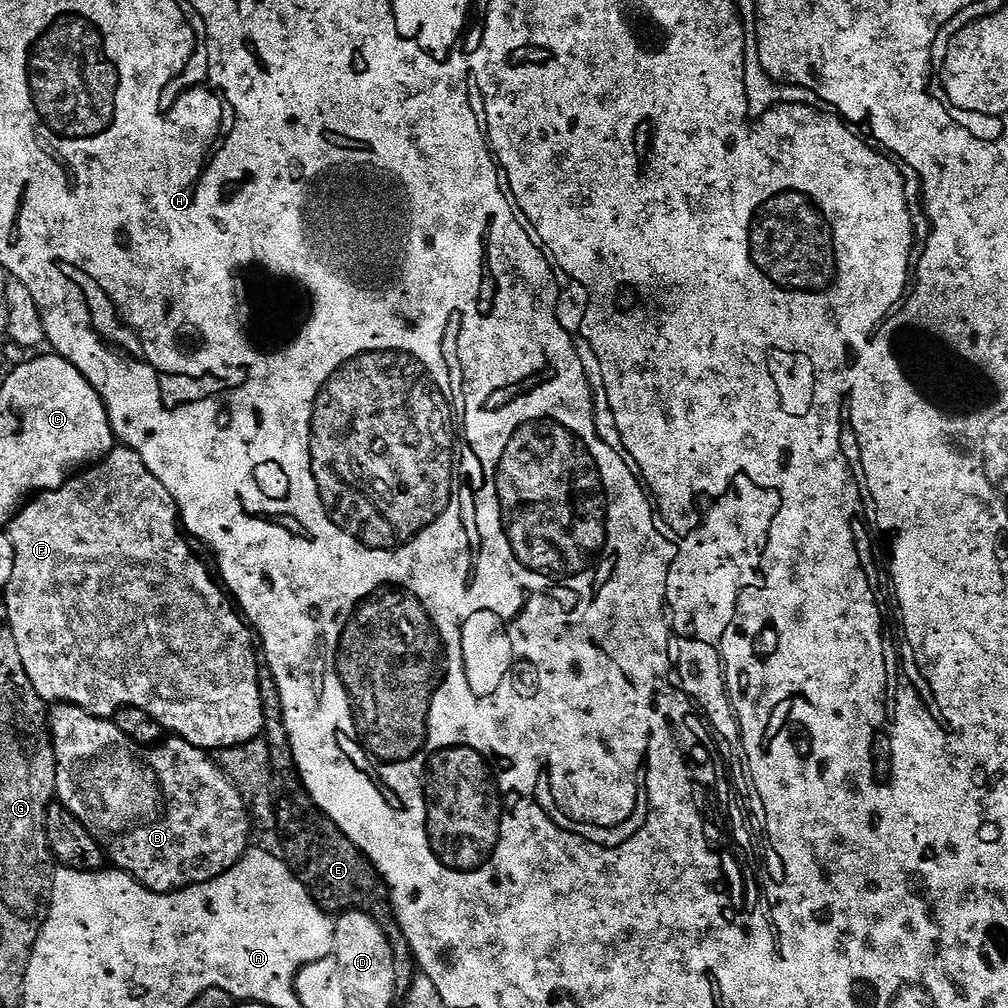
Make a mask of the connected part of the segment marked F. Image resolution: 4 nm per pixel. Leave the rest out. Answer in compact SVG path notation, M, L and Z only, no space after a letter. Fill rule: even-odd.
M123 446L113 448L112 453L103 457L95 466L65 480L61 488L39 493L35 498L29 499L12 517L12 523L7 525L6 531L16 551L14 574L2 592L2 602L8 611L6 624L7 627L12 627L11 643L18 658L22 658L24 676L30 678L32 691L37 692L45 702L49 705L73 704L86 710L91 716L101 718L115 717L119 708L138 706L138 710L146 710L150 718L158 718L165 733L205 750L245 744L263 733L264 707L260 693L262 668L258 663L253 633L245 617L234 607L229 593L218 583L217 577L213 573L212 577L207 566L192 553L170 490L166 490L166 486L162 486L162 482L158 482L158 478L154 478L150 470L146 470L146 462L142 462L137 452Z

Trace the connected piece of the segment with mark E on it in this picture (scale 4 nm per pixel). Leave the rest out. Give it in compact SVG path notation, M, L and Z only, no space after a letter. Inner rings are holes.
M292 778L284 784L285 792L276 800L276 827L280 832L282 859L293 874L308 887L308 893L319 908L329 914L364 912L382 926L394 954L396 995L403 998L418 974L416 960L402 934L402 926L392 909L392 899L378 870L364 856L328 815L312 801L299 779Z

